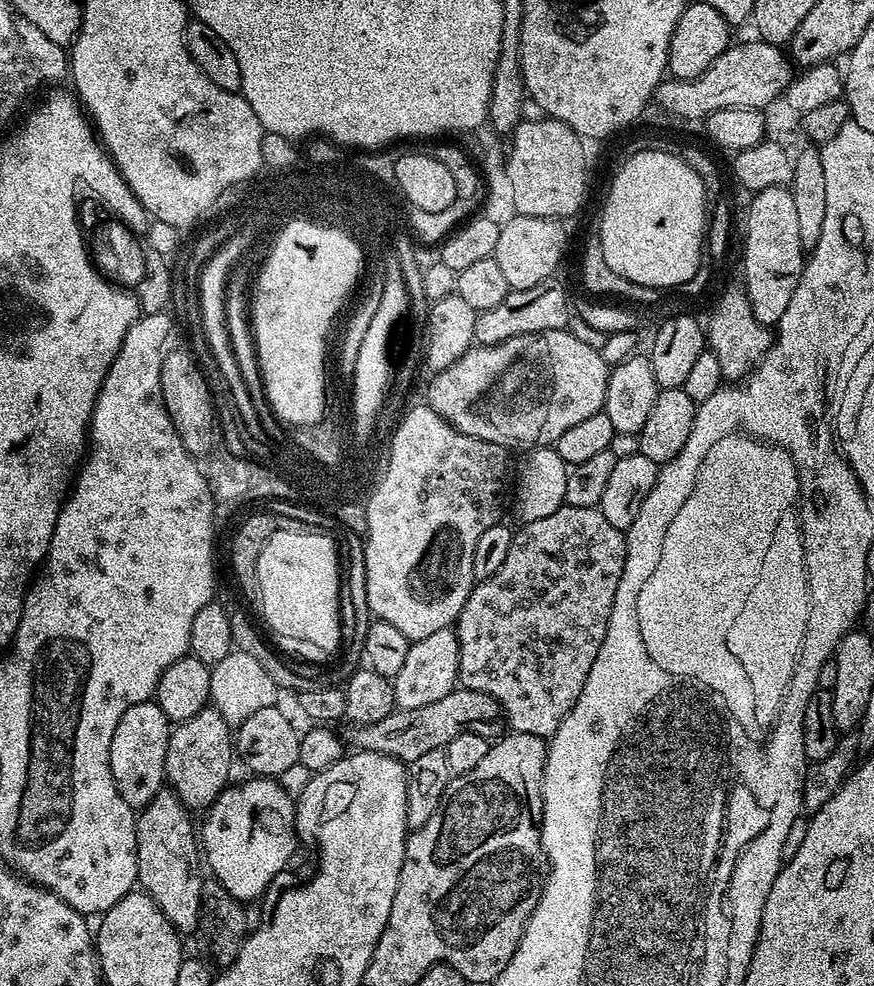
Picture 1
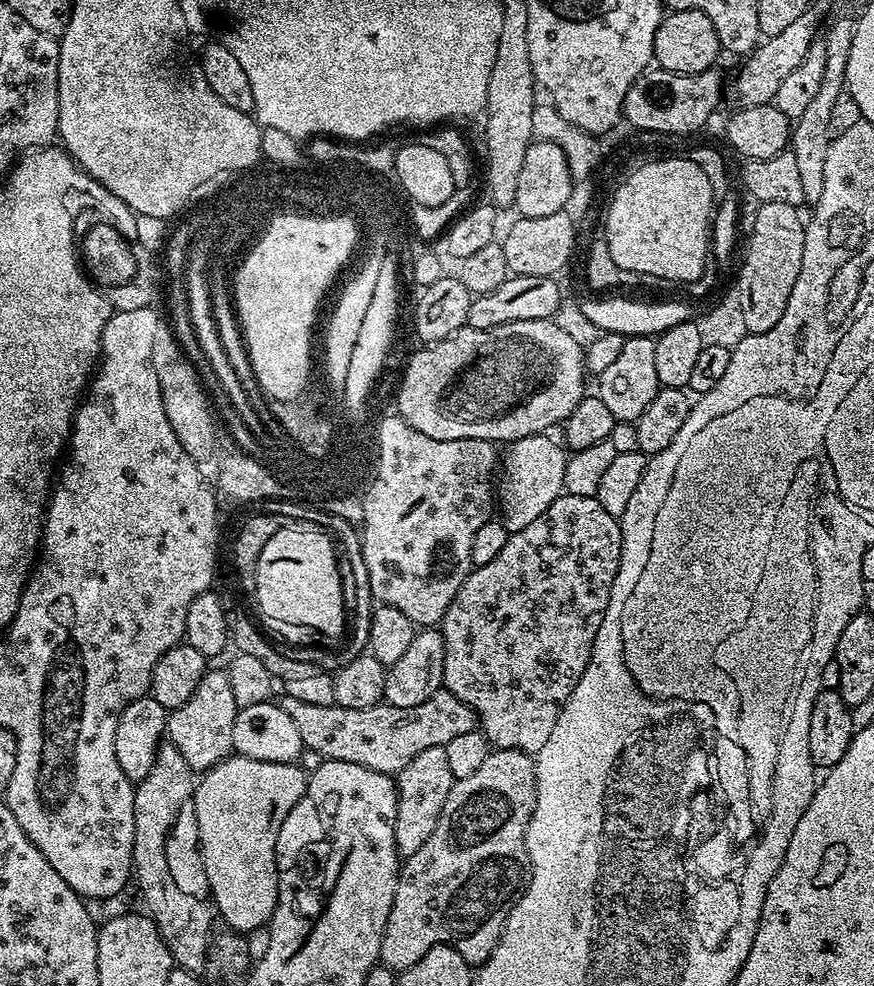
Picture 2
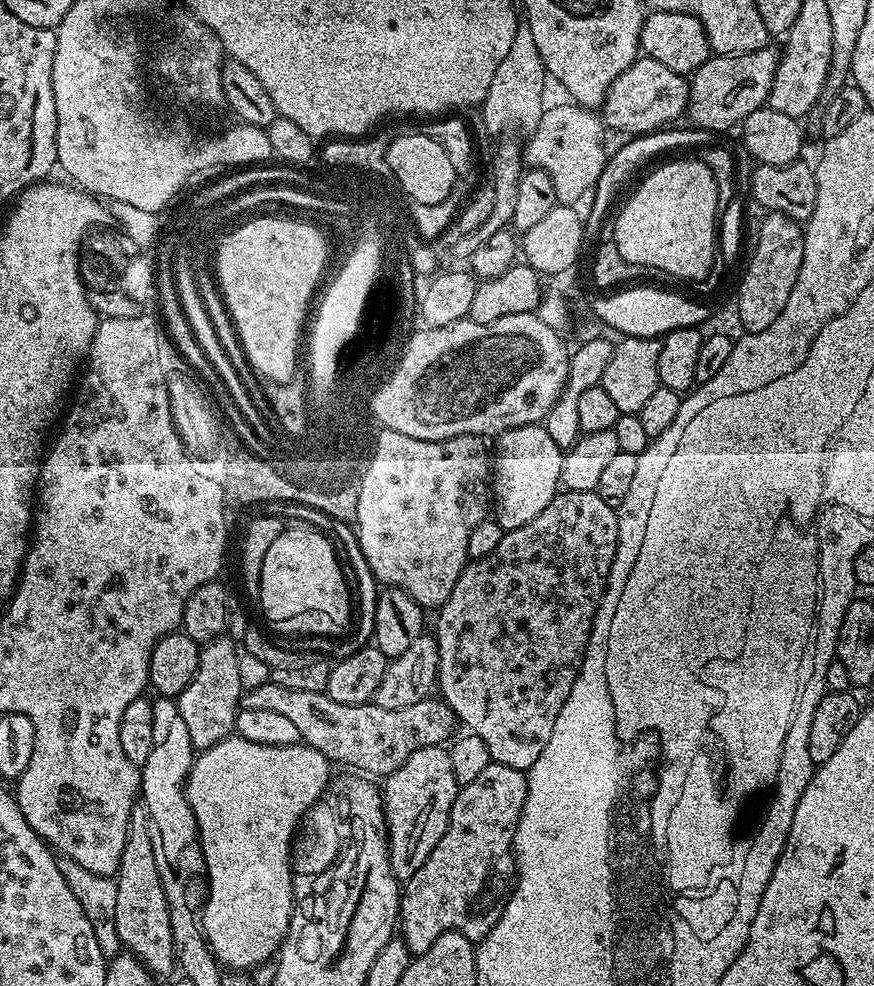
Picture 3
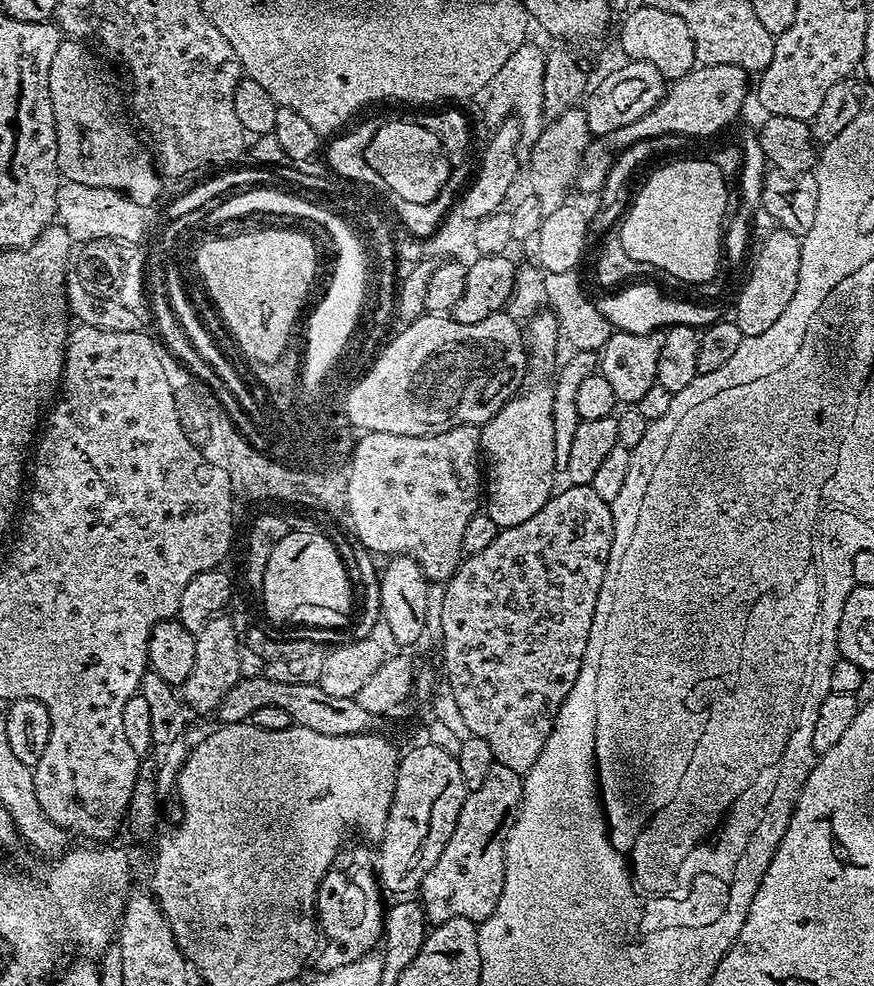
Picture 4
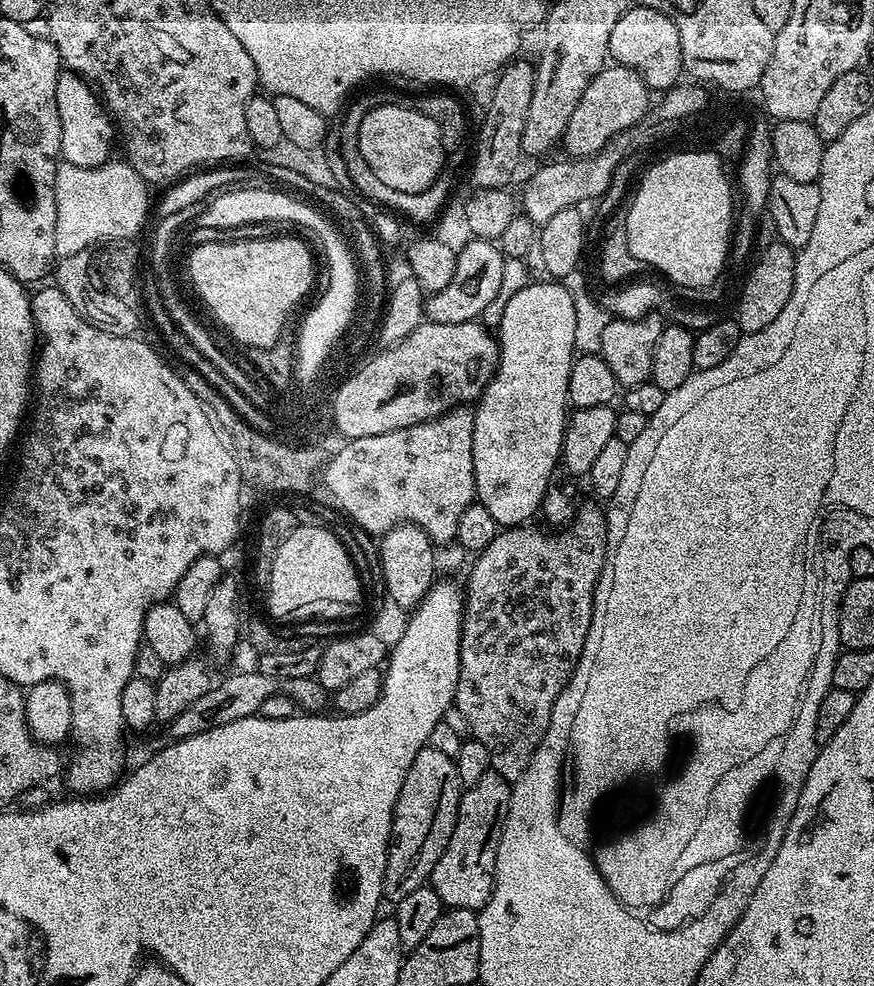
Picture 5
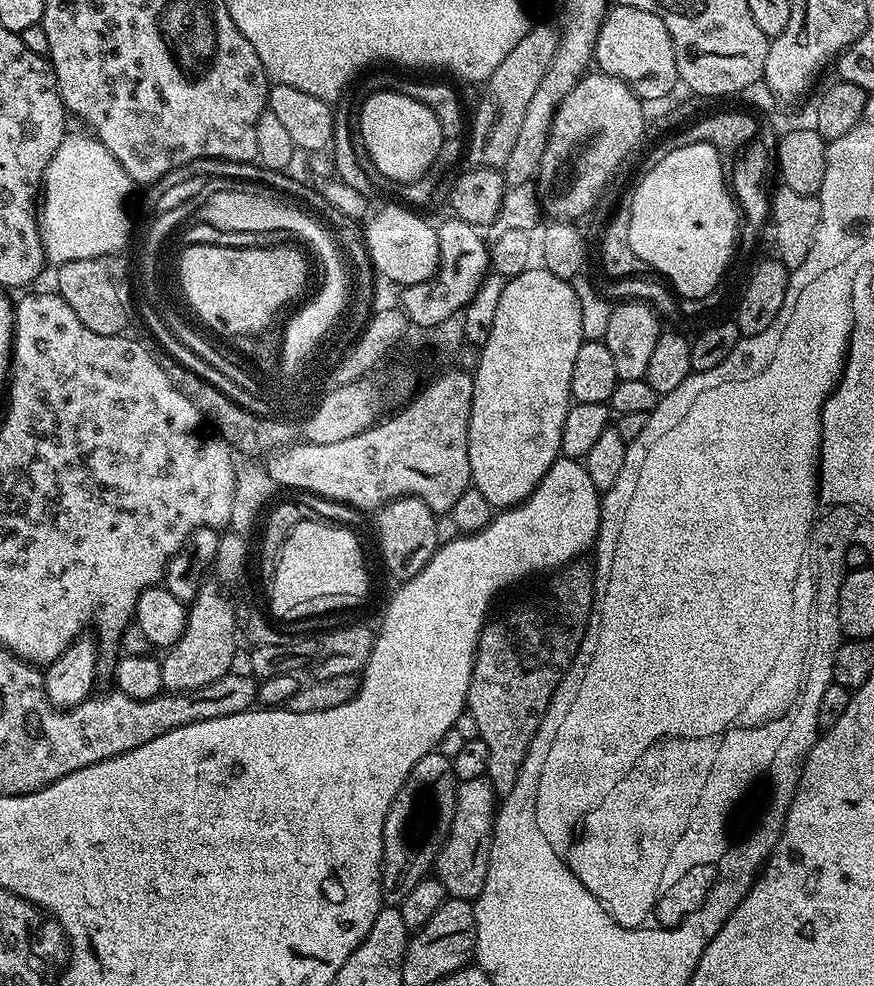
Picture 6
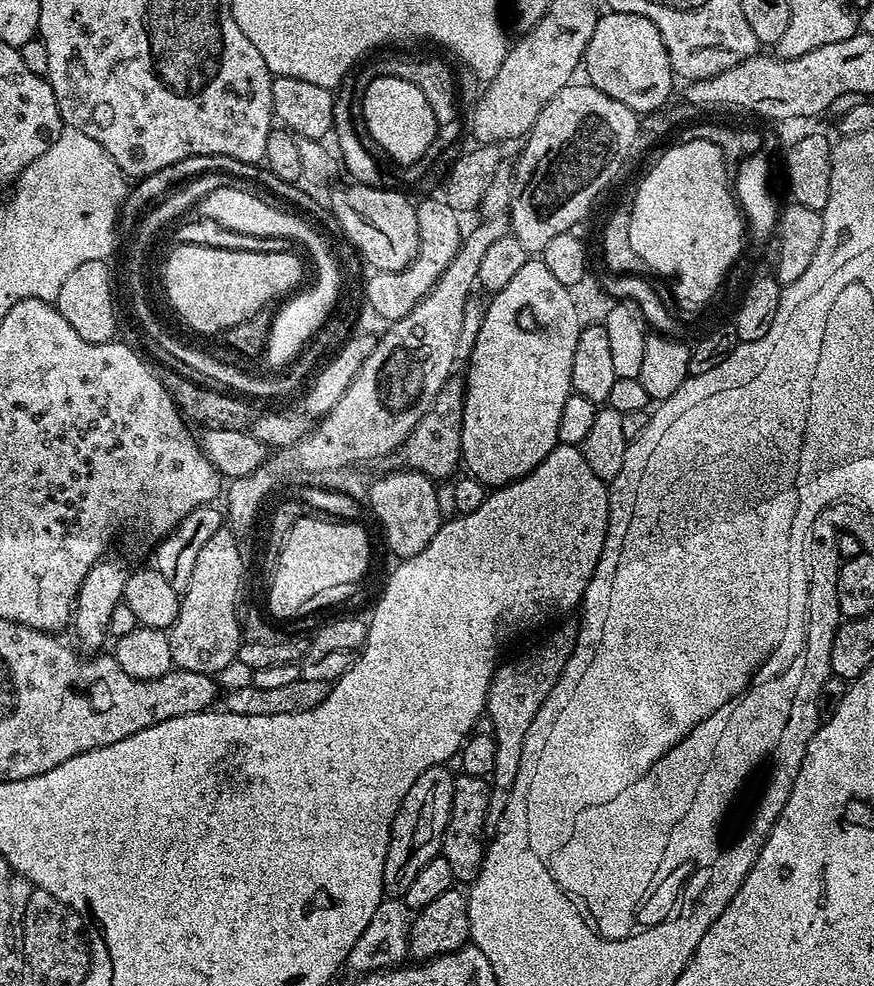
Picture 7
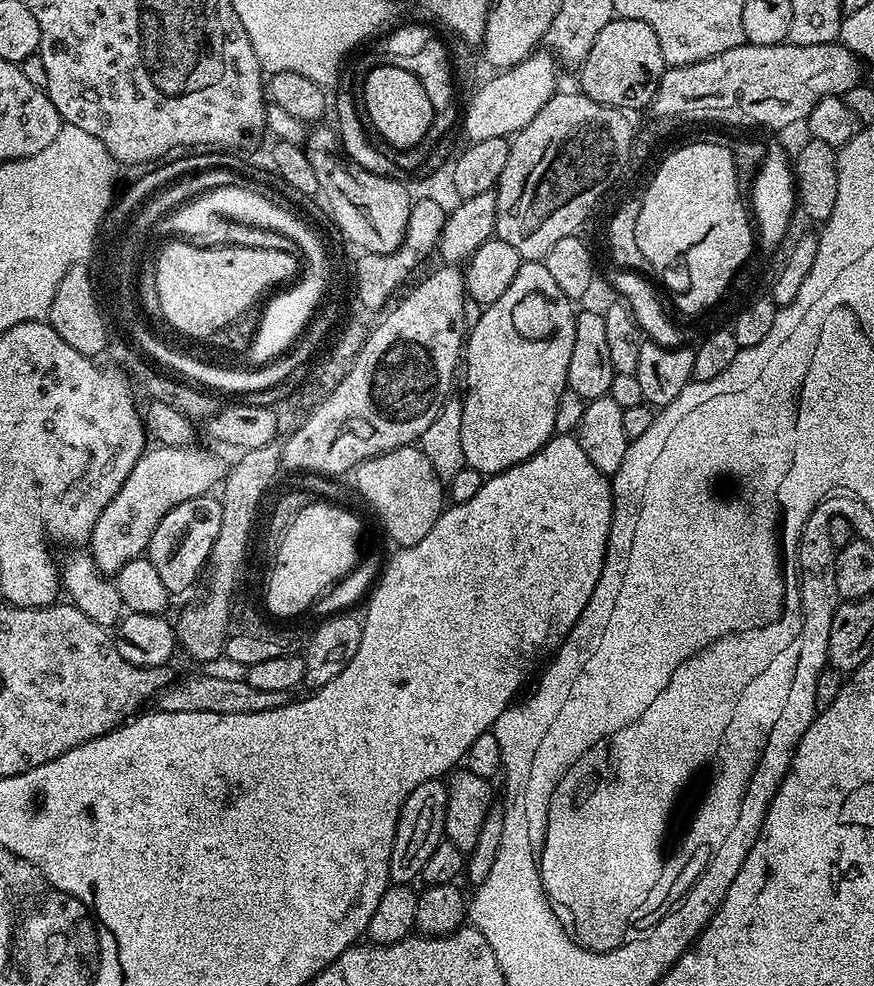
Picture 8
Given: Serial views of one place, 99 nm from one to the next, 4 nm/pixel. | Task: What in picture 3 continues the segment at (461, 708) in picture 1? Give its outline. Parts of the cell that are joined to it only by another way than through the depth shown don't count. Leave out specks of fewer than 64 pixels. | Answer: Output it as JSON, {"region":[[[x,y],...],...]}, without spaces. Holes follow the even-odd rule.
{"region":[[[269,682],[247,689],[242,704],[250,710],[283,714],[298,729],[303,743],[318,750],[329,762],[345,764],[348,770],[369,777],[387,778],[402,766],[402,762],[406,762],[406,758],[410,758],[410,754],[414,754],[414,750],[447,745],[458,732],[454,710],[440,698],[414,702],[414,706],[402,706],[402,710],[382,710],[375,702],[342,706],[342,702],[334,702],[327,692],[290,690]]]}

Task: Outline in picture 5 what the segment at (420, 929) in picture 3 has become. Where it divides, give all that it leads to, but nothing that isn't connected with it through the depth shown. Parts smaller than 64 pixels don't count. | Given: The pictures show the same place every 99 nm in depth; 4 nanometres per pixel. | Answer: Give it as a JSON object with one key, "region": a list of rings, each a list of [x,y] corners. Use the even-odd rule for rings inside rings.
{"region":[[[491,770],[482,774],[476,784],[463,789],[450,842],[442,858],[438,858],[430,877],[430,886],[438,894],[445,909],[479,910],[490,898],[496,873],[498,838],[502,838],[502,826],[508,817],[511,801],[512,784]]]}

